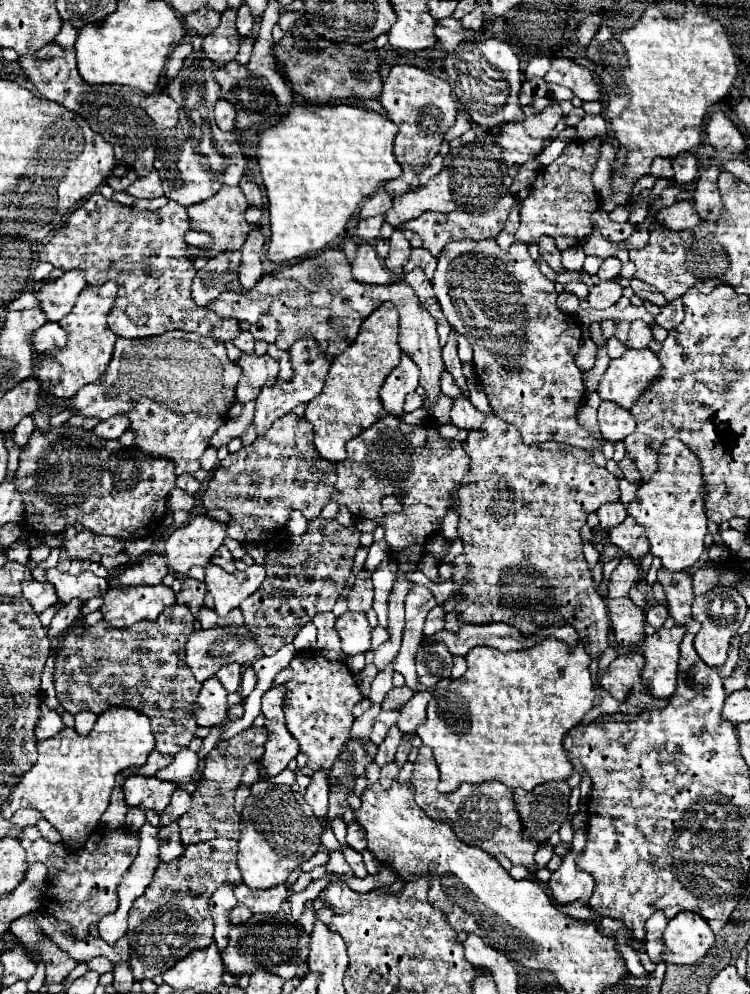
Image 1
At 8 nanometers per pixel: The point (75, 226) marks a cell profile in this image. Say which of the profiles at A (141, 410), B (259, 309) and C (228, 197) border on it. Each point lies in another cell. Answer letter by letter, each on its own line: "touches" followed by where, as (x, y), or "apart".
A: touches (172, 330)
B: touches (218, 316)
C: touches (187, 217)

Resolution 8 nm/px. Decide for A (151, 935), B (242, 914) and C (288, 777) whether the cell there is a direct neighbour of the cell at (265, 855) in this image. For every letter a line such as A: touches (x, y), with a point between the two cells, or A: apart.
A: touches (236, 863)
B: apart
C: touches (277, 783)

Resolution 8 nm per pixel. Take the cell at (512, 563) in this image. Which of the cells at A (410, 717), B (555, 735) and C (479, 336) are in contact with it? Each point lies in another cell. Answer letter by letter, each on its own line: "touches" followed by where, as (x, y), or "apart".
A: apart
B: touches (586, 650)
C: touches (539, 441)

